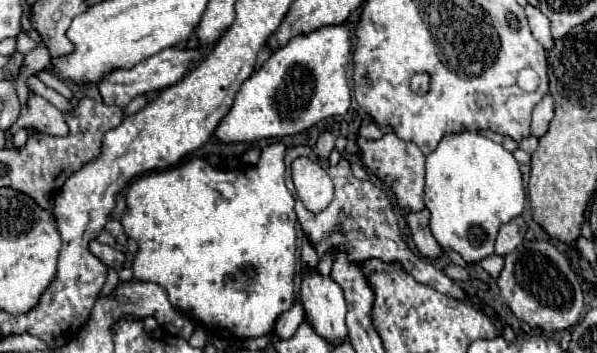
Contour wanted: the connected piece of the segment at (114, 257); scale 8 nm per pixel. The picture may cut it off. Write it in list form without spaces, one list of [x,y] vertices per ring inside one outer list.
[[[91,241],[91,243],[89,243],[89,249],[91,249],[91,253],[93,253],[97,259],[101,259],[107,267],[121,265],[121,263],[125,261],[125,255],[123,255],[121,251],[113,249],[113,247],[109,247],[109,245],[103,245],[103,243],[99,243],[99,241]]]

